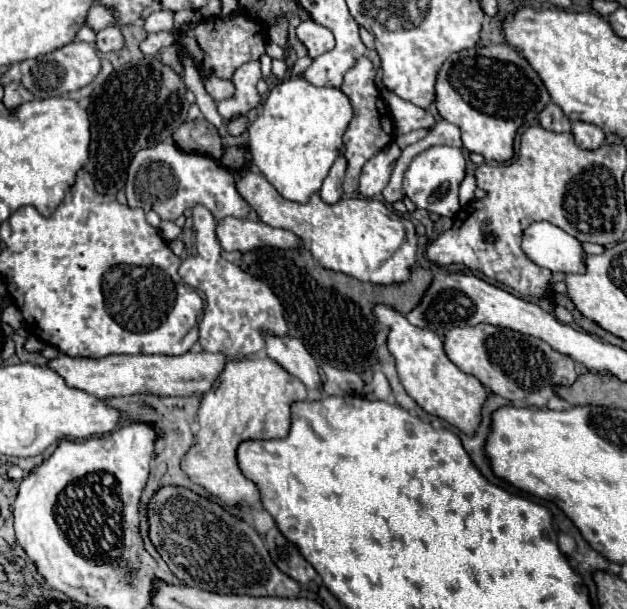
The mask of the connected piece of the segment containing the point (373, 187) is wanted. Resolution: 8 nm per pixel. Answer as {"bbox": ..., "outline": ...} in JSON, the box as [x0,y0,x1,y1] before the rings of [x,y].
{"bbox":[360,143,402,199],"outline":[[[390,143],[386,149],[376,153],[370,161],[366,161],[366,165],[360,171],[362,197],[370,199],[370,197],[378,197],[382,193],[382,189],[390,181],[392,167],[394,167],[396,159],[400,157],[400,153],[402,153],[402,149],[396,143]]]}

